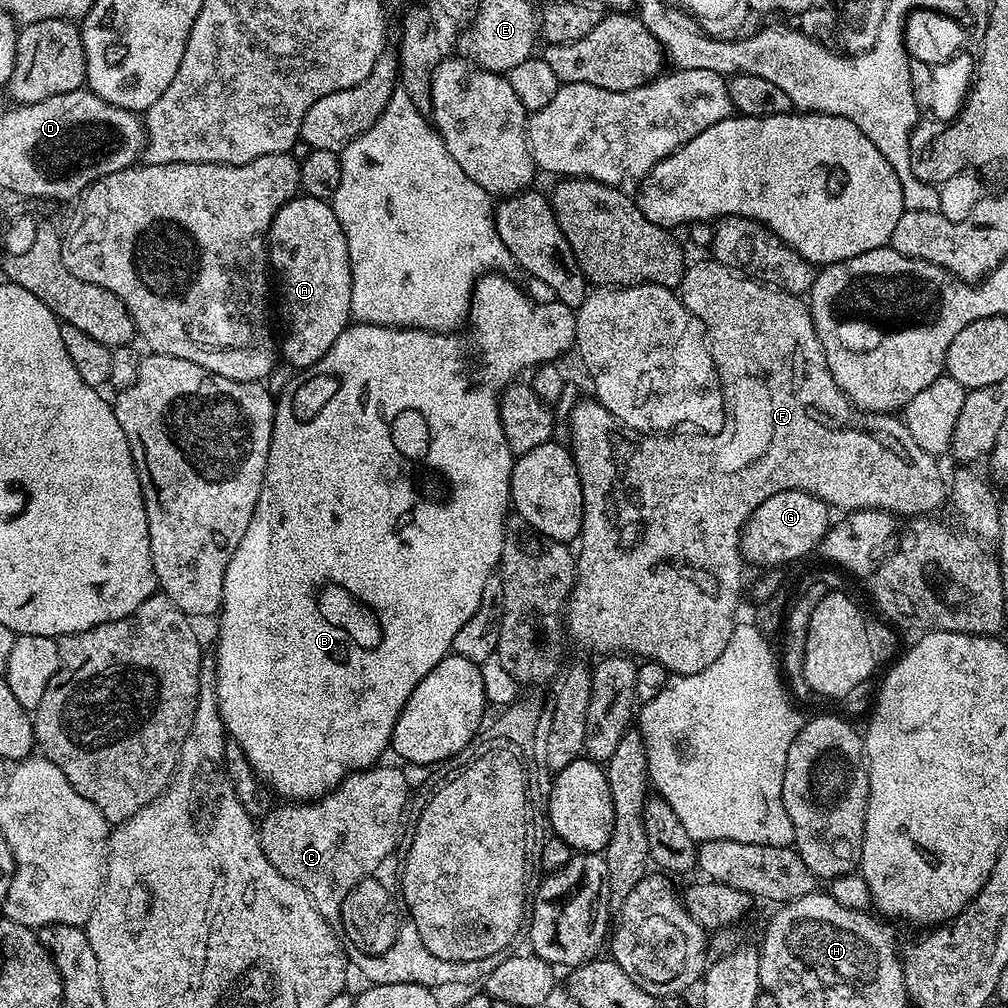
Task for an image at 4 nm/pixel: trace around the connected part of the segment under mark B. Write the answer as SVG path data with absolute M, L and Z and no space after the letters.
M489 274L480 277L476 288L472 292L472 307L470 319L467 321L468 332L461 331L459 334L445 334L442 332L426 332L422 328L387 328L381 324L362 324L359 322L349 323L342 334L330 346L330 350L321 360L314 362L314 366L297 371L284 384L280 396L275 397L276 413L272 423L272 437L270 438L270 454L266 458L266 474L262 482L262 494L258 494L258 502L254 506L254 514L250 518L250 526L246 526L246 534L242 534L242 542L238 542L238 550L230 558L230 566L226 566L226 578L224 579L224 601L220 604L218 621L220 620L220 641L216 644L216 697L218 698L218 710L222 714L224 731L231 739L238 742L240 749L246 754L250 766L257 776L268 785L269 789L277 797L288 802L311 802L319 800L339 788L342 781L349 775L361 772L373 767L379 761L379 756L389 751L392 742L392 731L410 698L414 694L414 686L438 666L445 656L452 652L454 634L478 610L478 602L482 602L482 586L497 571L502 546L506 521L510 515L510 478L512 477L512 462L514 454L506 442L506 434L502 430L500 421L500 393L517 379L516 376L523 368L535 369L541 364L559 361L563 352L572 352L576 343L576 313L565 304L551 302L552 304L535 304L532 300L524 297L524 292L514 284L507 275Z

